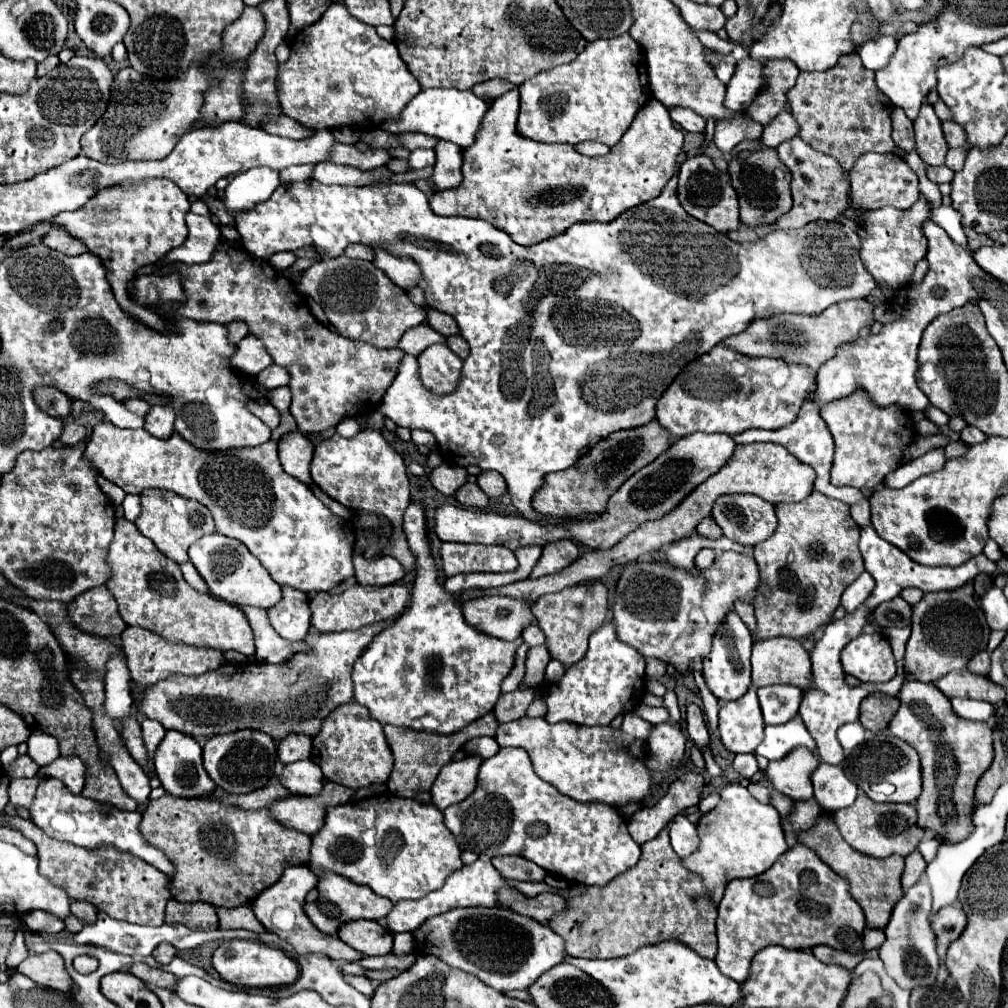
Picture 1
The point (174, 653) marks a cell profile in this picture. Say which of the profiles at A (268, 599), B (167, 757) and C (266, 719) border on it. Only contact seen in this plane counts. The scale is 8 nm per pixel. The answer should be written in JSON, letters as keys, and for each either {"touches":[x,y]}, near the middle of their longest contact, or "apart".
{"A":"apart","B":"apart","C":{"touches":[180,673]}}

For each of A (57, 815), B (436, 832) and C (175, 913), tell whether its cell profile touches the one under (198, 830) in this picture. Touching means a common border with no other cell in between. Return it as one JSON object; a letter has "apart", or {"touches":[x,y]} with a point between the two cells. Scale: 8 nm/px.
{"A":{"touches":[155,847]},"B":{"touches":[309,851]},"C":{"touches":[193,901]}}

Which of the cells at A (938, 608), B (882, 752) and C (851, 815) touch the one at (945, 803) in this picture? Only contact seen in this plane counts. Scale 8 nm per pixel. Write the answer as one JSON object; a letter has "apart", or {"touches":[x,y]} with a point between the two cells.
{"A":{"touches":[921,680]},"B":{"touches":[918,759]},"C":{"touches":[916,818]}}

